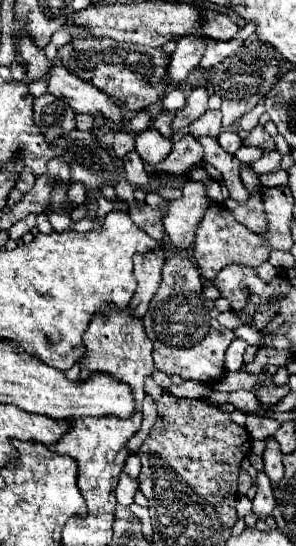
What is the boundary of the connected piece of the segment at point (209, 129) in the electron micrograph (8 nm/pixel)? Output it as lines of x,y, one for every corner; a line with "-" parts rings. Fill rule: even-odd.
206,110
196,122
188,126
194,138
200,136
218,136
222,132
222,112
220,110

